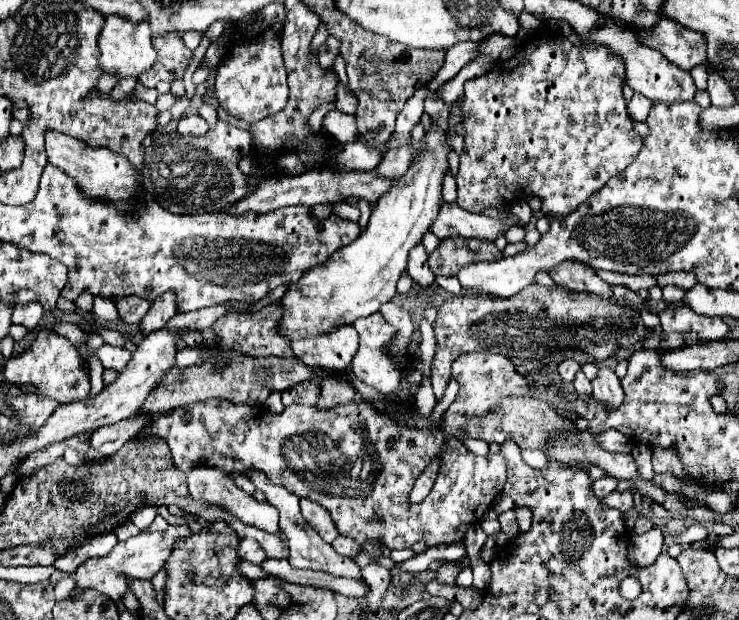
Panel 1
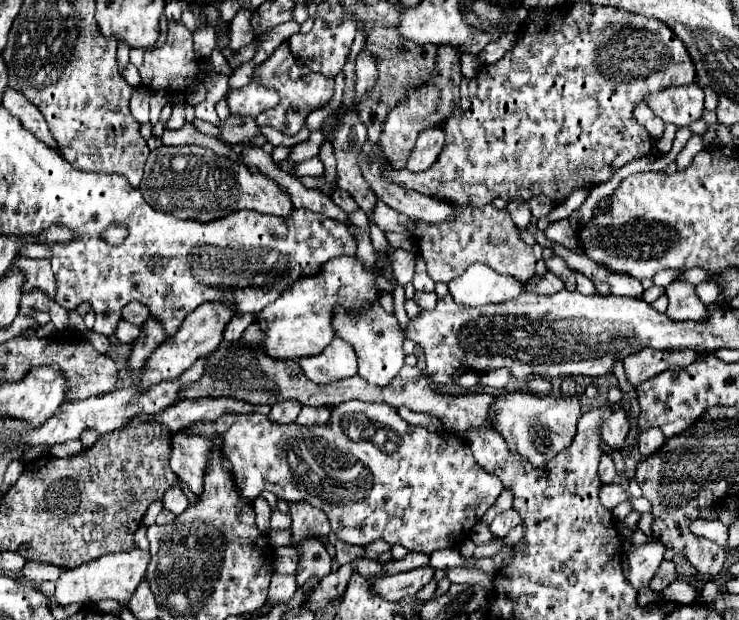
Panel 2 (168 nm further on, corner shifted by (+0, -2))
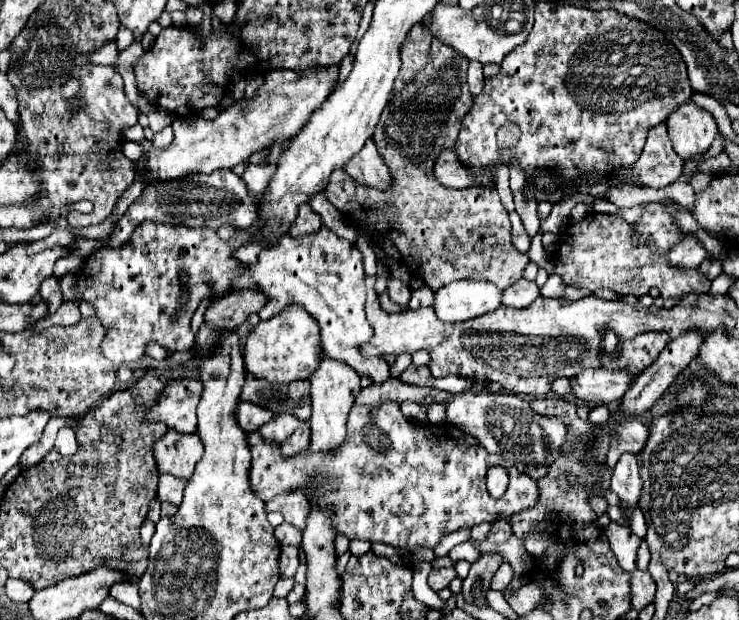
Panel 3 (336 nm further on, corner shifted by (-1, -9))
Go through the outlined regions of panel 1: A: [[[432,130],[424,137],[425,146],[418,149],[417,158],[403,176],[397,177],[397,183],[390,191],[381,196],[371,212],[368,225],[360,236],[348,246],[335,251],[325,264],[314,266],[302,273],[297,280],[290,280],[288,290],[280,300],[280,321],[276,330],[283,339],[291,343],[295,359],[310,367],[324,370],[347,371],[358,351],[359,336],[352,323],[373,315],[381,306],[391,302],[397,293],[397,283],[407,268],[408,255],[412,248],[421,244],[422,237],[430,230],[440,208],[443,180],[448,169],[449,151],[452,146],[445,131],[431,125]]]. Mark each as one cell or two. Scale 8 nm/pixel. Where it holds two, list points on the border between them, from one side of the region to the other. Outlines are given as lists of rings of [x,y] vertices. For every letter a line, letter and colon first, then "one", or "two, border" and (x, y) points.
A: two, border (350, 325), (345, 324), (328, 334), (315, 335), (312, 338), (302, 338), (291, 343)

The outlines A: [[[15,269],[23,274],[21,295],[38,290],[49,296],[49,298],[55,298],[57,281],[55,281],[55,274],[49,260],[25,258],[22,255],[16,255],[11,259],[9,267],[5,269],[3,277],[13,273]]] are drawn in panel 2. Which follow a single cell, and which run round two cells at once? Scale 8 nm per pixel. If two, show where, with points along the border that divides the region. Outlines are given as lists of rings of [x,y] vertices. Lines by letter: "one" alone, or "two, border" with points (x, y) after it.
A: one

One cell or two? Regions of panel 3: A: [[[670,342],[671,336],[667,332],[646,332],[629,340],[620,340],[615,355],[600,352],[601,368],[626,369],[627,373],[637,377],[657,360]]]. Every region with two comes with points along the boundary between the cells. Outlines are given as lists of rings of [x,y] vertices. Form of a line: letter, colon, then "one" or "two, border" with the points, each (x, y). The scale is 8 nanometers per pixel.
A: one

